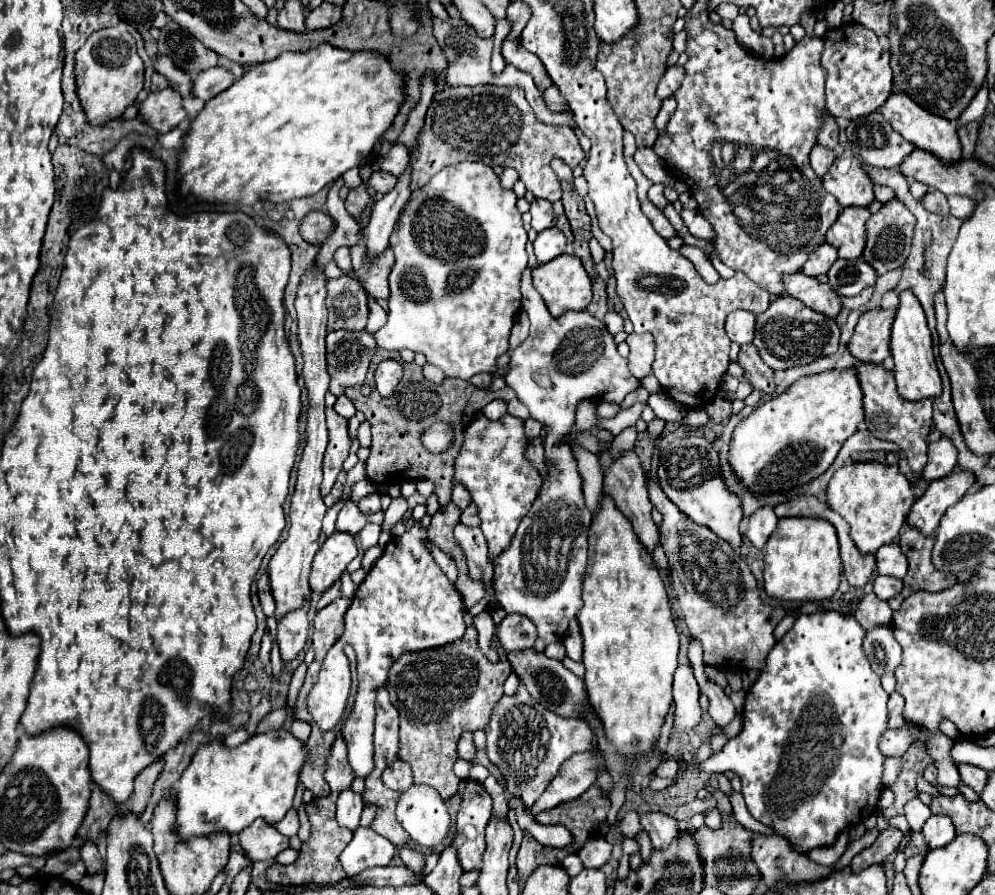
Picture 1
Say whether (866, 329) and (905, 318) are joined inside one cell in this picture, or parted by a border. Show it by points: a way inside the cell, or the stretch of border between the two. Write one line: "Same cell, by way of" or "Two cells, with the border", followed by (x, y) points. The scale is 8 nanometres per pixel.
Two cells, with the border (891, 355), (891, 328), (893, 325), (893, 320), (896, 318), (897, 309)

